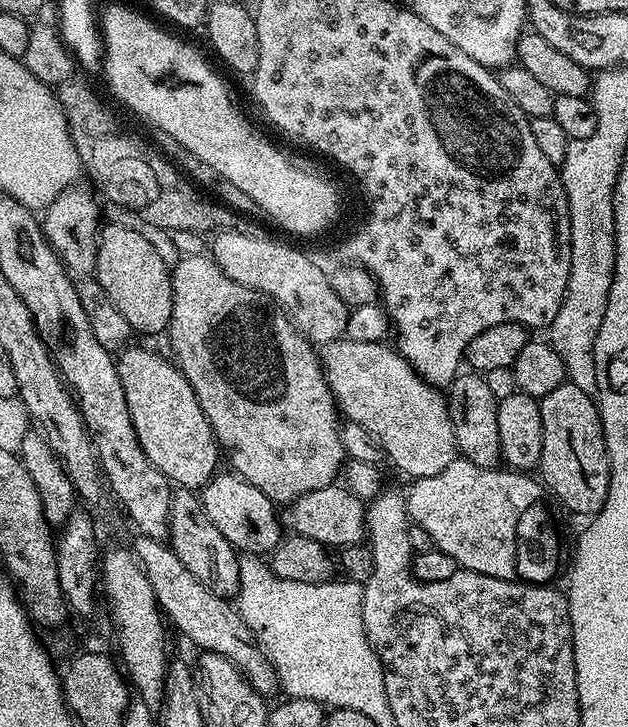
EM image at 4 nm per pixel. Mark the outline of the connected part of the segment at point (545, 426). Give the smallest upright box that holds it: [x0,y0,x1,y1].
[538,382,612,514]

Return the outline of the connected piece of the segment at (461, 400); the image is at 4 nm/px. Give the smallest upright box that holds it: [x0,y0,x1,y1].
[446,370,502,467]

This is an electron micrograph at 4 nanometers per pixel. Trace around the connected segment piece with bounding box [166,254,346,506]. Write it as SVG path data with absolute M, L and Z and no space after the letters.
M211 255L180 256L177 261L177 264L174 264L171 269L172 317L166 329L166 337L168 336L169 342L172 343L173 353L171 352L171 355L174 357L174 363L186 378L186 382L190 382L190 386L210 422L212 433L216 435L216 443L226 453L226 460L233 464L231 467L234 469L235 475L242 477L243 480L254 486L258 486L258 490L262 490L262 494L266 494L280 506L287 506L302 494L306 494L310 490L325 488L327 484L333 483L341 475L346 463L342 438L340 437L342 420L338 415L336 399L332 397L332 392L328 389L328 380L324 376L324 369L317 349L267 296L252 288L247 288L245 284L238 283L234 278L230 278L218 267Z

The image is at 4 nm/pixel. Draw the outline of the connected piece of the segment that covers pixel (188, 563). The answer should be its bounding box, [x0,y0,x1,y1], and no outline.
[167,486,240,597]

